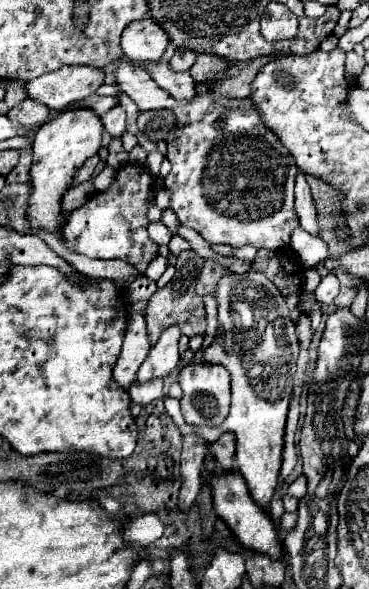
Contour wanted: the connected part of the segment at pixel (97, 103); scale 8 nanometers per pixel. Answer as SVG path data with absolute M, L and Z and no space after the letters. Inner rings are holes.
M92 94L92 96L88 96L86 100L80 100L80 102L76 102L74 106L84 106L84 108L92 108L96 114L104 114L104 112L108 112L108 110L112 110L114 106L118 106L120 104L120 100L118 100L118 96L98 96L98 94Z

